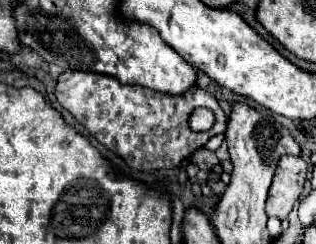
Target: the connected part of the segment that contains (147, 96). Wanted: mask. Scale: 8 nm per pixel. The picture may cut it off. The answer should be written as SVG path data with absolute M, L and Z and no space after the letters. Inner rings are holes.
M65 71L61 73L55 99L65 107L101 145L125 159L131 169L155 171L155 169L175 169L181 159L191 157L201 149L209 137L225 133L227 117L219 107L217 99L207 91L195 87L187 95L163 95L147 87L131 87L119 83L111 75L91 73L91 71ZM197 107L207 107L215 115L215 125L209 131L193 131L189 127L189 115Z

